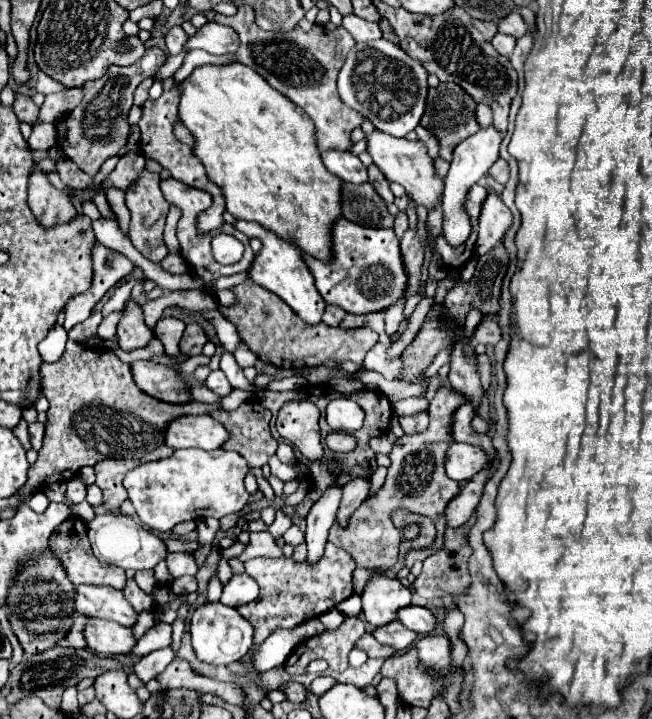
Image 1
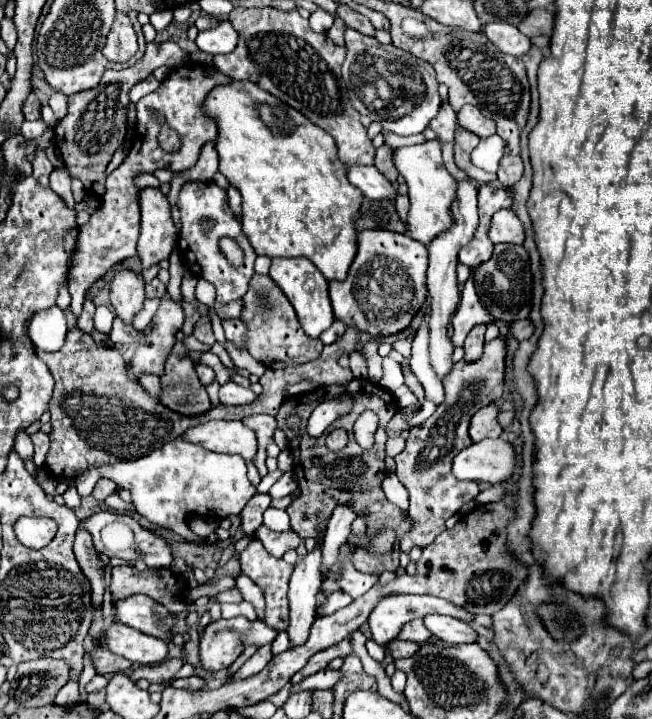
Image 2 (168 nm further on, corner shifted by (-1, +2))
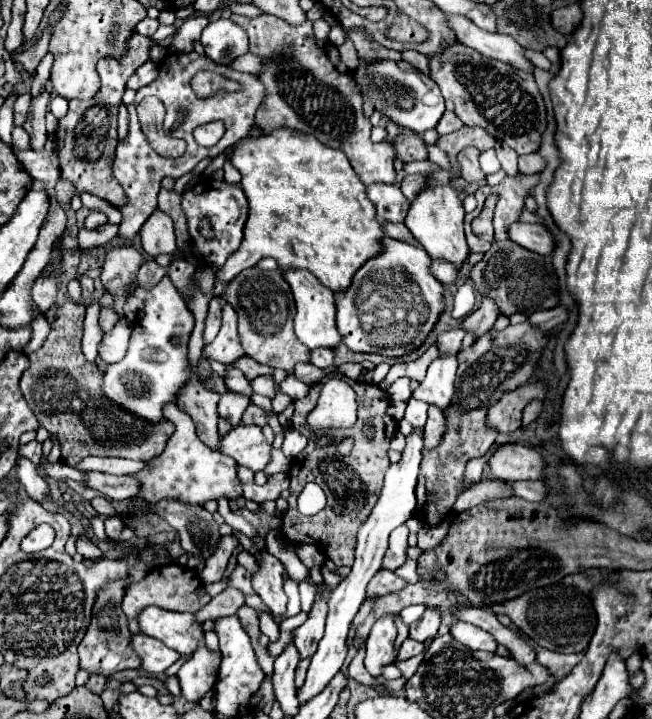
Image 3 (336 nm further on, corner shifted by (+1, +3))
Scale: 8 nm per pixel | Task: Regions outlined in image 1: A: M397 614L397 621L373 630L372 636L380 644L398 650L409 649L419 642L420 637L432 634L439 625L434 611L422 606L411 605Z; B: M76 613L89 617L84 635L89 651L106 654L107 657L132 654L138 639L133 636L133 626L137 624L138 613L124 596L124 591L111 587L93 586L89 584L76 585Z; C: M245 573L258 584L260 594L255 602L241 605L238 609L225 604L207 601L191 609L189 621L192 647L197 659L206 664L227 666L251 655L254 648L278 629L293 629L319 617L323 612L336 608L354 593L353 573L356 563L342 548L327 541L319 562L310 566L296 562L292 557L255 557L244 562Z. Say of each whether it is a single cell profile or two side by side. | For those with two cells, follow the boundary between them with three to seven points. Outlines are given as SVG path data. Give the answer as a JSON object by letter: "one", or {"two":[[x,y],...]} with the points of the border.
{"A":{"two":[[397,621],[400,621],[420,636]]},"B":{"two":[[89,619],[96,617],[113,620],[130,628]]},"C":{"two":[[238,609],[252,624],[254,647]]}}

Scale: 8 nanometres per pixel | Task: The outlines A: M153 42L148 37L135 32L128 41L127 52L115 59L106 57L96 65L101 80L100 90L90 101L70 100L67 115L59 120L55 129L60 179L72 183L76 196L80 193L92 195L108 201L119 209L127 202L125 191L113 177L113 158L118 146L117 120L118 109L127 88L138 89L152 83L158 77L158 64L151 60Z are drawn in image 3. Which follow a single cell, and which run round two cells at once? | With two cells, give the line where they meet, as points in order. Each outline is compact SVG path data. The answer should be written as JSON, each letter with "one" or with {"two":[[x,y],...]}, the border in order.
{"A":{"two":[[150,60],[144,62],[127,79],[127,87]]}}

